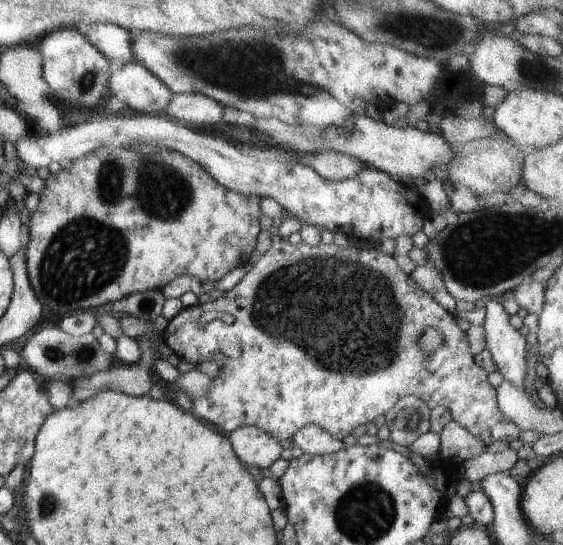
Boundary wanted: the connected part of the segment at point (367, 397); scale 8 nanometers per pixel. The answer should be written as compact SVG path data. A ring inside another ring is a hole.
M272 236L271 240L272 246L270 249L258 259L258 262L252 269L248 270L247 274L232 289L227 291L224 297L198 303L192 307L183 307L174 318L169 320L166 329L162 333L165 344L181 360L194 363L197 366L202 361L208 360L220 361L222 364L221 375L212 379L213 387L210 393L204 398L193 400L191 413L204 422L208 421L213 427L220 429L226 435L242 426L256 426L262 428L268 435L271 435L280 443L291 440L305 425L312 424L321 427L332 437L342 440L347 435L350 435L358 425L368 426L379 415L385 415L400 398L414 396L426 402L430 409L434 409L438 405L444 405L450 411L452 420L464 427L464 429L467 429L474 437L483 441L486 446L497 441L505 441L509 444L511 441L518 439L519 429L509 419L506 419L504 414L498 409L497 389L488 382L486 371L474 361L469 350L469 341L465 332L458 326L454 314L444 309L442 305L437 304L436 300L422 290L411 276L405 275L392 255L384 254L376 249L360 249L354 245L350 248L338 247L335 244L320 244L318 247L308 247L304 243L295 246L290 244L288 239L279 236ZM204 311L230 313L234 317L234 322L232 325L227 325L221 321L214 321L214 323L210 324L210 329L213 329L212 335L194 335L193 331L196 331L196 326L200 325L200 315ZM430 326L442 332L443 342L437 353L434 352L429 356L418 347L417 337L419 333L422 333ZM220 341L236 342L242 350L242 355L238 359L224 357L222 351L220 351Z

